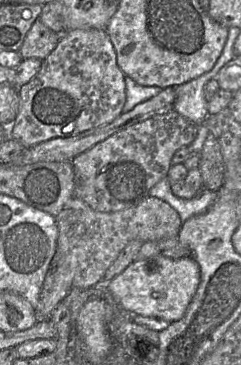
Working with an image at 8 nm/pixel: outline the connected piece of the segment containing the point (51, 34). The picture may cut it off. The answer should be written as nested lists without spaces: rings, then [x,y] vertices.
[[[38,18],[26,34],[19,53],[23,59],[45,59],[57,46],[60,35],[45,26]]]

